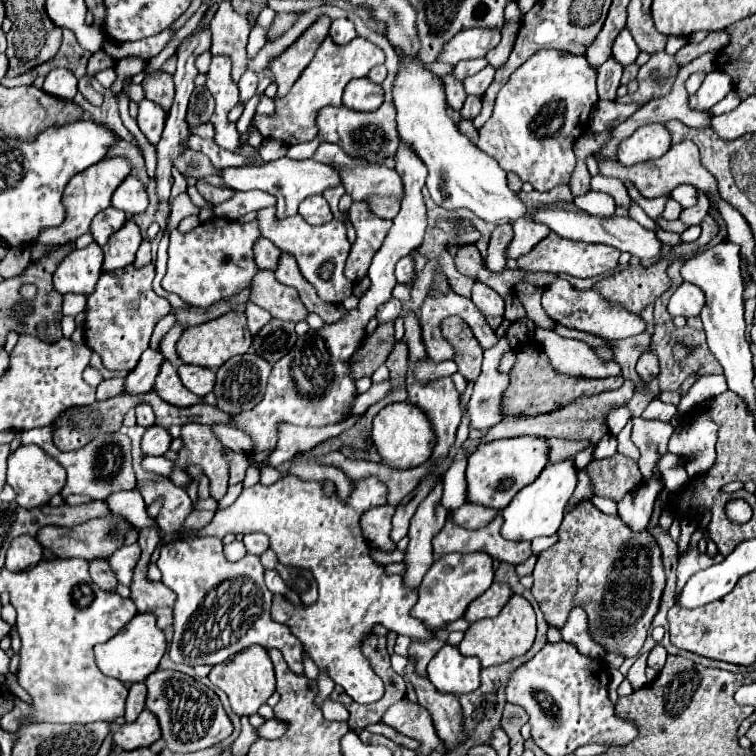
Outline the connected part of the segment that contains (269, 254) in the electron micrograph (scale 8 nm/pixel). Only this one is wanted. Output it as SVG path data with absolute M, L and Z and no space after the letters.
M261 236L261 238L255 242L253 252L255 252L255 262L257 262L259 268L271 268L271 270L275 270L277 258L279 258L281 250L275 248L275 244L271 244L271 240L267 240L267 238Z

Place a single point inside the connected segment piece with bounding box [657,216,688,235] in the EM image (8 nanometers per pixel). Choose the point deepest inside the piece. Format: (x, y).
(677, 226)

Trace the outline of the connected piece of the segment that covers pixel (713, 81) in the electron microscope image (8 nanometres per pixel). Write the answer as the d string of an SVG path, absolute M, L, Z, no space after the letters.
M714 70L705 76L701 88L689 96L689 106L693 110L705 112L717 104L733 88L732 80L720 70Z

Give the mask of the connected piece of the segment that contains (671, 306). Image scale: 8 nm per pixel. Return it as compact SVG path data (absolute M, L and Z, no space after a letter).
M683 282L673 296L669 298L667 304L667 312L671 316L685 316L685 318L693 318L701 314L701 308L705 304L705 296L701 292L699 286L693 286L691 282Z

